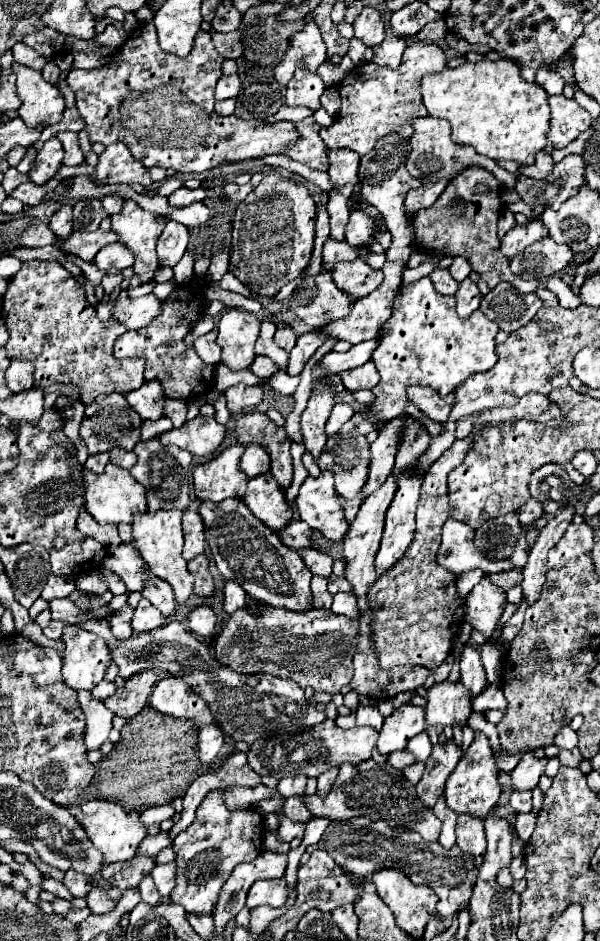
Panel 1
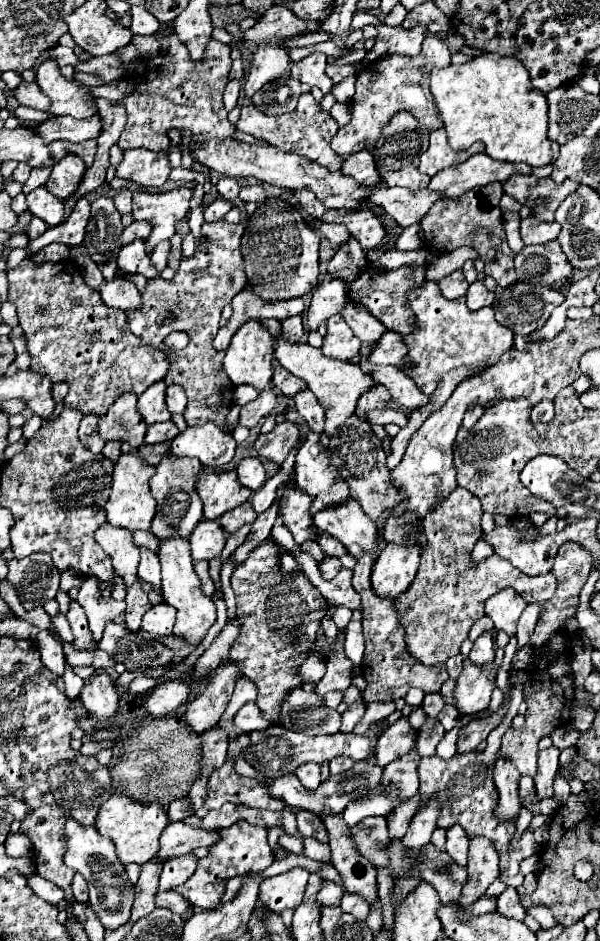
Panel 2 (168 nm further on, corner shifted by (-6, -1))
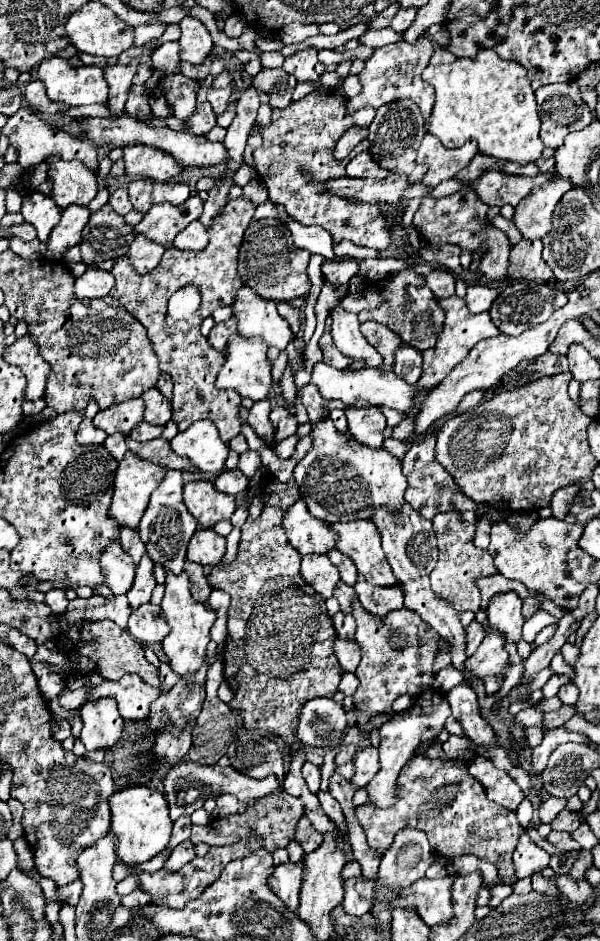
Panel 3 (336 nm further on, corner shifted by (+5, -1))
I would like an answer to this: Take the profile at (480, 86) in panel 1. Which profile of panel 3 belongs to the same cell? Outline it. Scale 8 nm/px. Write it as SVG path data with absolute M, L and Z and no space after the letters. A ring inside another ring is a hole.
M484 49L478 53L476 59L456 59L448 65L436 67L428 65L422 73L422 79L436 89L436 103L428 119L428 131L436 135L448 149L462 147L468 139L476 139L482 153L506 161L516 161L520 165L536 161L542 155L544 145L540 139L540 117L534 91L522 65L500 59L494 49Z

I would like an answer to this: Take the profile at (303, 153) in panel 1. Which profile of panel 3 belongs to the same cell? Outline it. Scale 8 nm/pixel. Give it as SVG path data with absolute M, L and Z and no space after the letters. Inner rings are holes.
M334 91L310 93L304 99L290 103L286 109L274 109L272 125L262 131L264 143L254 151L254 163L256 173L268 187L270 199L284 205L286 213L294 221L326 229L332 235L334 243L348 239L354 245L384 251L390 247L390 227L386 225L386 219L380 213L380 205L358 203L346 197L326 193L326 183L330 179L346 177L346 165L350 163L350 159L370 148L369 141L365 139L354 148L350 157L338 161L332 155L338 139L350 127L368 127L374 115L376 109L372 107L348 113L346 101L340 101Z

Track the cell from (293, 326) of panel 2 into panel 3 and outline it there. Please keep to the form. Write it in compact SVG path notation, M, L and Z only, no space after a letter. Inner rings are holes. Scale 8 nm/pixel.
M278 303L278 313L288 321L292 333L296 335L300 331L300 321L302 321L300 319L300 309L296 309L296 307L288 305L288 303Z

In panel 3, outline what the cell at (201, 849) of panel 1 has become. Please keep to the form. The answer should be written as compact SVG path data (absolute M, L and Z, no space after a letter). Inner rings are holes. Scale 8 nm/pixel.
M250 839L250 841L238 841L234 845L226 845L226 847L212 847L208 851L208 855L204 857L194 857L194 861L186 863L180 871L176 873L170 873L166 869L160 869L156 873L146 873L142 871L138 877L140 877L140 883L138 883L138 889L146 891L150 897L152 897L152 903L154 905L168 905L172 909L182 909L182 905L186 905L186 901L190 901L190 897L198 897L198 893L202 893L208 885L212 885L222 869L232 861L232 859L242 859L246 855L250 855L252 851L260 849L260 841L258 839Z

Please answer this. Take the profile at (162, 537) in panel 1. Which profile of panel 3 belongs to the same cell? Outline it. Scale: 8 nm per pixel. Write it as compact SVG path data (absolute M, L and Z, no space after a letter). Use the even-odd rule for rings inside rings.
M166 573L166 595L164 601L160 603L168 625L170 625L170 633L168 637L162 641L162 649L170 659L170 667L178 673L178 675L190 675L196 673L202 667L204 655L206 655L206 647L210 643L210 627L216 621L216 613L208 611L204 603L198 603L192 599L190 595L190 583L188 577L182 575L174 575L174 573Z

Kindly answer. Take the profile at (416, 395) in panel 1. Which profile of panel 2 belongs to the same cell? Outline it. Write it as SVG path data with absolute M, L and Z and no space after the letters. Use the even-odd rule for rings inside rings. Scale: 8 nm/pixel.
M363 343L361 345L361 351L359 351L361 353L361 363L359 363L361 369L365 373L369 373L375 381L385 385L389 389L389 393L391 393L391 399L395 403L403 405L405 409L413 411L413 409L425 405L429 401L429 397L425 393L421 393L417 389L415 381L409 375L405 375L401 369L397 369L397 367L377 367L377 365L369 365L365 361L365 357L369 355L371 347L373 347L371 343Z

